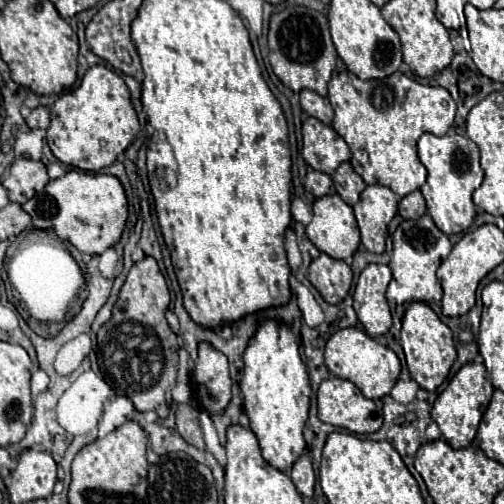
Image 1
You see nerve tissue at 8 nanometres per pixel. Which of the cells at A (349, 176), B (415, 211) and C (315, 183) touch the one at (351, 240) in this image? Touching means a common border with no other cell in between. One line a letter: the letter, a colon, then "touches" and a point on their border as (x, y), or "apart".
A: touches (343, 199)
B: apart
C: touches (323, 196)

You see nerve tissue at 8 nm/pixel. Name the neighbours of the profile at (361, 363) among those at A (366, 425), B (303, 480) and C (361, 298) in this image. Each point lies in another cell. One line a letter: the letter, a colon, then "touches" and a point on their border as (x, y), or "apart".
A: touches (355, 386)
B: apart
C: touches (367, 333)

